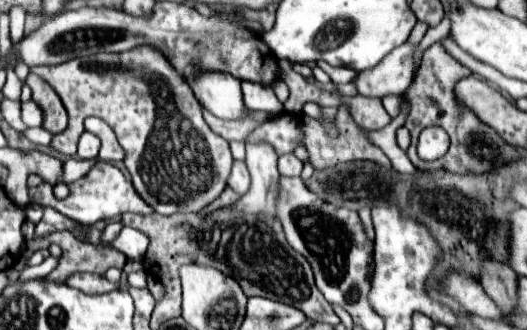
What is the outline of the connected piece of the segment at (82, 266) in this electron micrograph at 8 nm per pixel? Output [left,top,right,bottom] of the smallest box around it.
[26,232,122,282]

